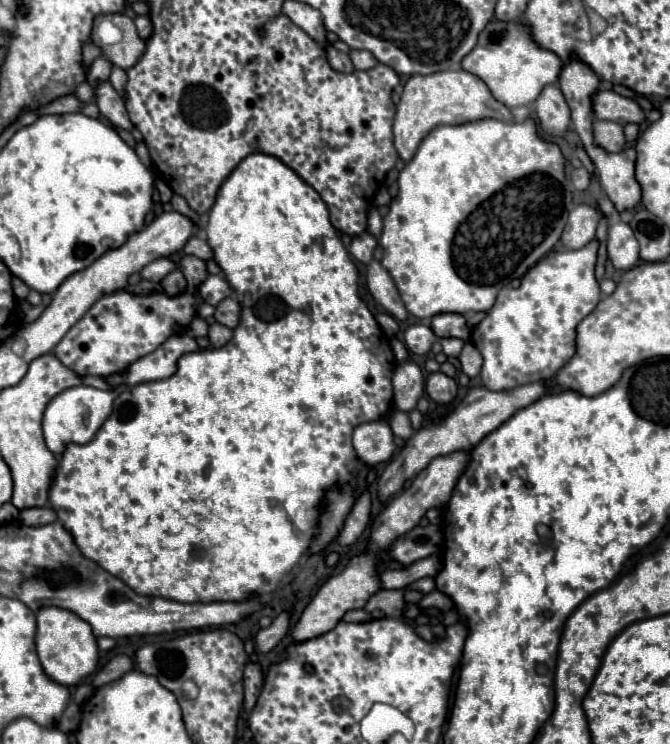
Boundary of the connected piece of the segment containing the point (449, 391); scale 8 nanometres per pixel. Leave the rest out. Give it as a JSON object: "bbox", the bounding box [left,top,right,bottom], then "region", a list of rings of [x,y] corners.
{"bbox":[425,371,457,403],"region":[[[437,371],[437,373],[431,373],[427,377],[427,385],[425,385],[425,391],[427,395],[435,401],[435,403],[451,403],[455,397],[457,397],[457,383],[455,379],[447,377],[445,373]]]}

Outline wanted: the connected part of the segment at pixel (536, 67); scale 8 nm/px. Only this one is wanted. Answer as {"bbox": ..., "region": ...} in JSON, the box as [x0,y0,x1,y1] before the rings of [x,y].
{"bbox":[461,19,565,107],"region":[[[493,19],[487,23],[487,29],[481,31],[477,47],[461,61],[461,67],[485,81],[493,97],[507,107],[519,107],[533,103],[545,85],[557,83],[559,73],[565,61],[539,47],[531,37],[531,27],[525,21],[499,21]]]}

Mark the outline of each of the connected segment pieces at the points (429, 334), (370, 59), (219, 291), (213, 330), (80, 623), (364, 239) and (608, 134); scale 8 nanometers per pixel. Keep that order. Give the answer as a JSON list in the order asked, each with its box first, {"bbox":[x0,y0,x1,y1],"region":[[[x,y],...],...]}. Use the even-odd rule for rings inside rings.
[{"bbox":[405,323,437,355],"region":[[[415,323],[405,331],[405,345],[409,353],[415,353],[415,355],[425,355],[431,349],[435,339],[437,335],[433,335],[433,329],[423,323]]]},{"bbox":[349,49,377,71],"region":[[[353,49],[349,55],[351,55],[351,61],[353,61],[357,71],[367,71],[367,69],[373,69],[377,65],[377,59],[369,51]]]},{"bbox":[197,275,231,305],"region":[[[209,275],[199,287],[197,287],[197,293],[199,297],[209,303],[209,305],[217,305],[221,299],[229,297],[231,295],[231,287],[229,283],[225,281],[225,277],[221,275]]]},{"bbox":[209,323,233,347],"region":[[[213,323],[211,327],[209,327],[209,341],[211,341],[211,345],[213,347],[223,347],[225,343],[229,343],[229,339],[233,337],[233,331],[229,329],[229,327],[225,327],[225,325],[219,325],[219,323]]]},{"bbox":[37,607,99,685],"region":[[[43,607],[37,611],[37,653],[45,673],[61,685],[75,685],[79,679],[91,675],[99,661],[97,637],[89,623],[61,607]]]},{"bbox":[349,231,377,263],"region":[[[365,231],[365,233],[357,235],[357,237],[353,237],[349,251],[351,251],[352,258],[361,261],[361,263],[369,263],[373,259],[375,245],[377,245],[377,239],[371,233]]]},{"bbox":[593,119,625,153],"region":[[[595,119],[593,121],[593,139],[595,139],[595,145],[605,149],[607,153],[617,153],[625,145],[623,127],[619,123],[613,123],[613,121]]]}]

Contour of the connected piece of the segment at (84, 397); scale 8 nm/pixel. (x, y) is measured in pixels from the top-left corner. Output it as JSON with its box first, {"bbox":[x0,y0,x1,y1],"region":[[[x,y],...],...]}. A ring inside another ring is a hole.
{"bbox":[43,385,124,455],"region":[[[79,385],[79,387],[65,389],[57,397],[53,397],[43,415],[43,433],[45,433],[45,443],[47,443],[49,451],[53,455],[63,455],[63,451],[67,449],[69,443],[79,443],[79,445],[89,443],[95,437],[95,433],[99,431],[99,427],[105,423],[105,419],[111,415],[115,397],[124,390],[124,385],[107,389],[107,391]]]}

